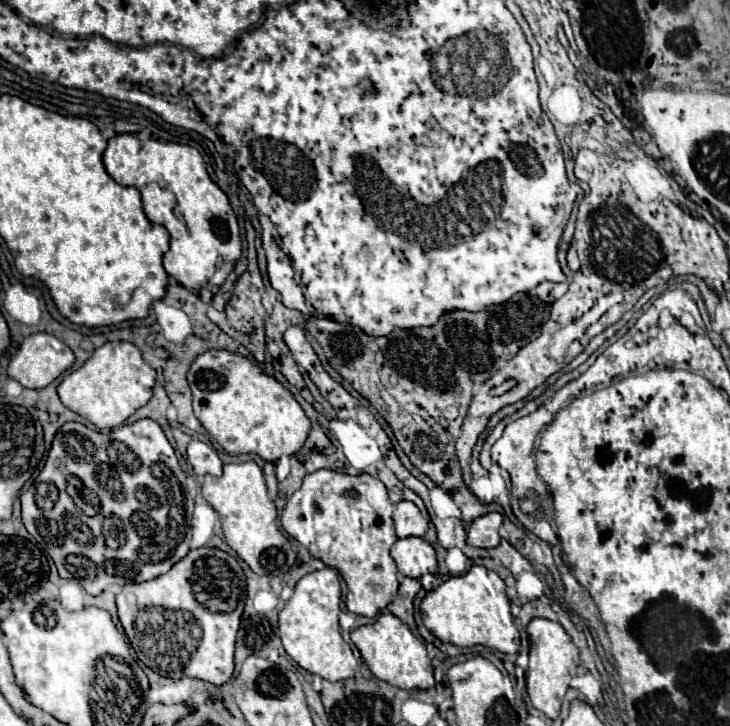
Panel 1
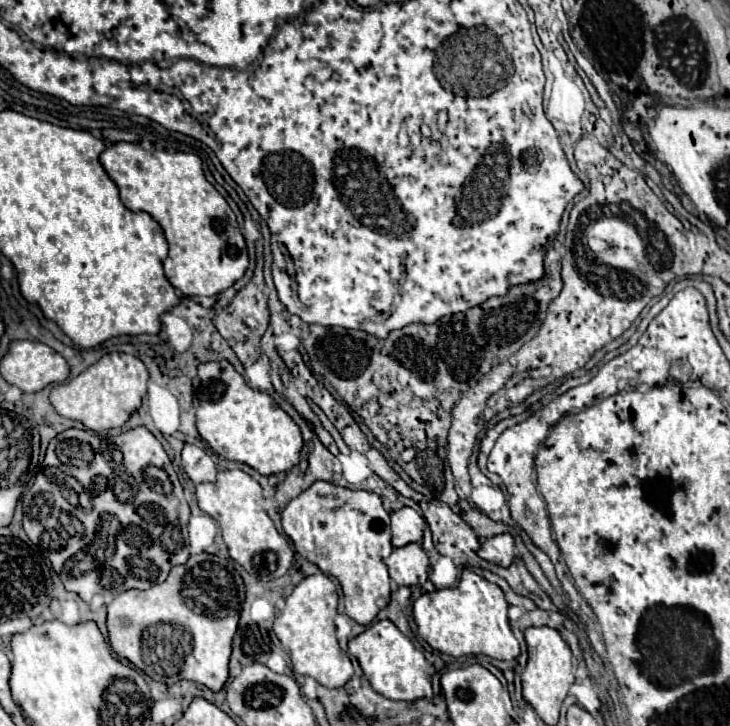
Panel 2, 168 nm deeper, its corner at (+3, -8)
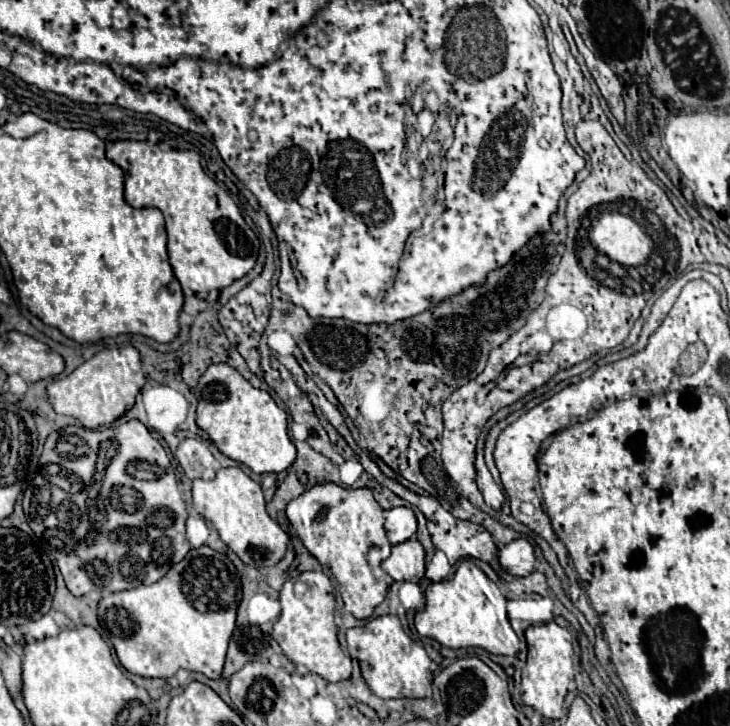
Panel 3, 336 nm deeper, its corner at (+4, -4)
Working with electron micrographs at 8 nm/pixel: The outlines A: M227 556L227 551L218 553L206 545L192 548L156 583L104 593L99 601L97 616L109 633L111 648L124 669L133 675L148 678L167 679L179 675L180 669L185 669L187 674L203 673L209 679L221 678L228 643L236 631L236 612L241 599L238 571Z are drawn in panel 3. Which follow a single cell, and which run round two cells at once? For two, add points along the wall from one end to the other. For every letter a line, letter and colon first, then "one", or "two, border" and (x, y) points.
A: one

